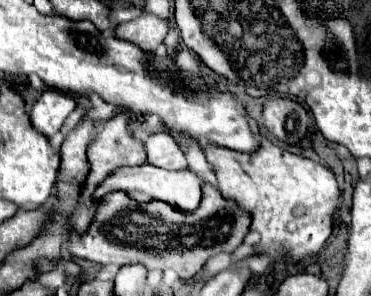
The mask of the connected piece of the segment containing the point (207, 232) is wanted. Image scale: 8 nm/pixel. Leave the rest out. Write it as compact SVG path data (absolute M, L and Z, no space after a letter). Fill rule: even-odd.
M204 184L202 202L192 216L160 200L132 208L132 198L126 192L114 192L104 196L84 236L68 236L68 250L72 256L102 266L114 264L122 268L126 264L142 264L146 270L174 270L182 280L190 280L208 258L220 252L234 252L248 234L248 228L250 216L226 200L212 184Z

